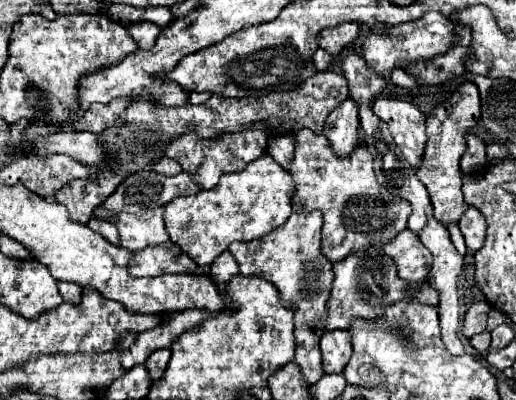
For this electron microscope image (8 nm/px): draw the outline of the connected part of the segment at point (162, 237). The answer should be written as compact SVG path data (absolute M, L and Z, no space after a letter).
M150 207L138 213L118 213L110 221L118 227L120 245L132 251L172 243L164 227L164 207Z

